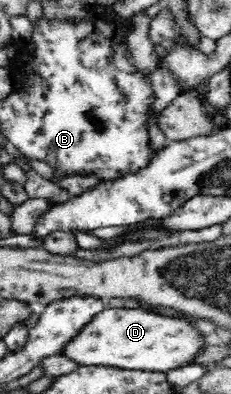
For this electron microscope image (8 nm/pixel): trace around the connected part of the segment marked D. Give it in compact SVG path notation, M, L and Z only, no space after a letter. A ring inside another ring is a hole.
M143 306L137 308L106 307L82 327L82 330L65 346L62 353L82 366L110 366L111 368L168 372L194 363L206 346L205 337L191 321L184 317L169 317L153 313Z

